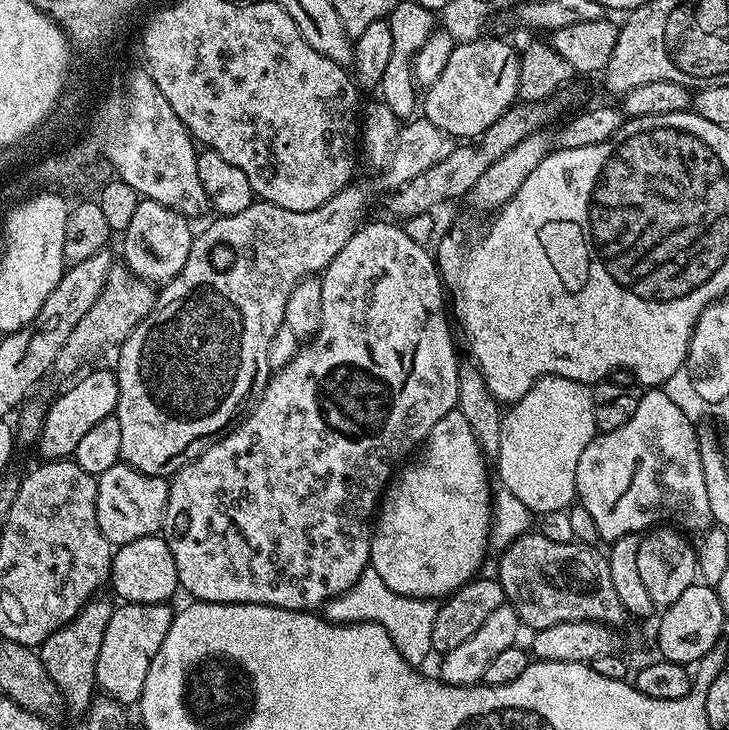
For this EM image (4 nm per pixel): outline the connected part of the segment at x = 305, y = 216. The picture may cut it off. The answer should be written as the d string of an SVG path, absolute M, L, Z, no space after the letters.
M353 182L347 184L338 194L334 194L334 198L330 198L330 202L318 206L318 210L306 210L305 212L282 210L282 206L274 206L270 202L257 199L250 206L246 206L246 210L242 210L238 214L220 216L205 232L197 231L195 233L190 246L190 254L186 258L186 266L182 266L180 273L159 289L155 310L129 334L118 348L120 357L116 360L114 371L120 387L120 397L114 414L118 418L118 426L122 426L120 459L123 463L129 464L131 468L142 474L171 478L178 469L199 458L210 445L236 427L237 417L241 415L240 407L244 403L246 403L245 405L249 403L248 395L251 394L252 387L256 384L256 375L260 375L261 378L269 375L270 342L274 338L274 334L278 334L278 330L285 323L286 302L290 299L290 292L298 286L300 280L323 273L324 269L330 266L330 262L334 262L338 250L342 250L342 246L346 246L346 242L350 242L350 238L357 228L365 223L364 215L367 212L368 192L359 182Z

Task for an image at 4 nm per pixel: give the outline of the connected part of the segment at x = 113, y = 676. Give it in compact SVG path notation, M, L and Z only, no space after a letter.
M171 603L130 604L113 607L110 626L102 638L102 650L98 650L96 663L96 687L110 700L122 705L135 705L142 694L146 674L150 674L150 662L158 654L158 646L166 642L166 634L172 625L174 608Z

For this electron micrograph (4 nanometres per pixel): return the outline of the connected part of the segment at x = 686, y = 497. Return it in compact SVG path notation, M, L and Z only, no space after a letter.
M648 390L641 395L638 410L634 410L626 426L597 434L590 446L582 450L576 471L576 500L579 507L586 509L590 518L594 518L601 541L611 542L623 536L643 534L665 522L674 522L677 529L689 533L699 531L704 534L713 527L696 430L697 425L686 418L664 390Z

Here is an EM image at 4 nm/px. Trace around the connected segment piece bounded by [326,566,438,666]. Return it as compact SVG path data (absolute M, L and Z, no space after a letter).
M370 566L362 574L362 578L358 578L358 582L350 586L350 590L328 601L326 616L334 624L370 622L382 626L386 634L390 634L394 646L398 646L402 658L408 664L420 666L427 656L433 655L430 633L434 630L437 607L437 601L434 600L419 600L413 596L394 594L394 590L390 590L390 586L386 586L386 582L382 582L382 578L378 578L378 574Z

